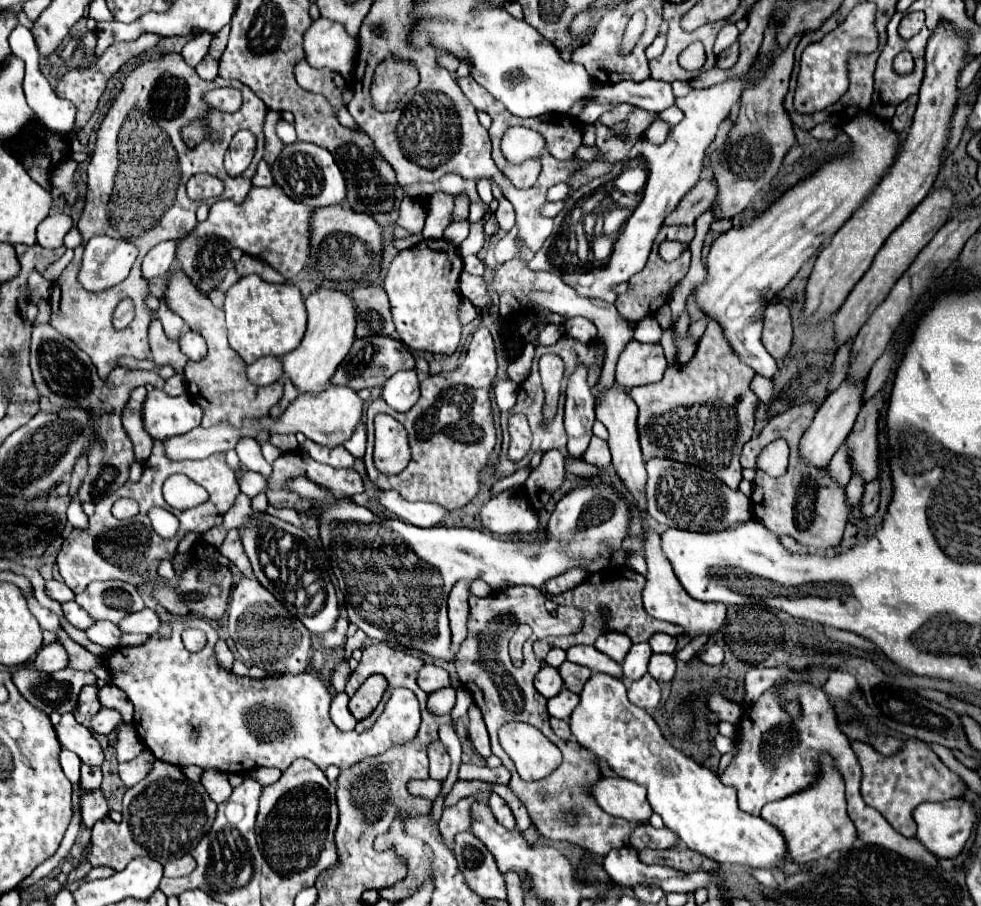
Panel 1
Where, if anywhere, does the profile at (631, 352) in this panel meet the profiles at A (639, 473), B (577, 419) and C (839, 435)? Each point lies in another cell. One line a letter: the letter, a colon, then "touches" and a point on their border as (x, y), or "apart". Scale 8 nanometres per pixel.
A: touches (621, 386)
B: apart
C: apart

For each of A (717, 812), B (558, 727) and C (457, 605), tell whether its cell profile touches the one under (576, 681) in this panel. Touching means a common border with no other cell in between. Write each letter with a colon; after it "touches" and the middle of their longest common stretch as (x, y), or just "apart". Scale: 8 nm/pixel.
A: touches (586, 682)
B: apart
C: apart

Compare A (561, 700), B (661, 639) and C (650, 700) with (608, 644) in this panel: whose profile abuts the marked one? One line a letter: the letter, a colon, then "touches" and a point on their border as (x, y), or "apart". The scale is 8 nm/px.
A: apart
B: apart
C: apart

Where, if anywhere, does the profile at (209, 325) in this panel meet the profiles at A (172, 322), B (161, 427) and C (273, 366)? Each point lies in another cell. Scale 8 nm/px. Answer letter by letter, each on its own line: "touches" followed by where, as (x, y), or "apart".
A: touches (174, 313)
B: touches (197, 405)
C: touches (256, 383)

